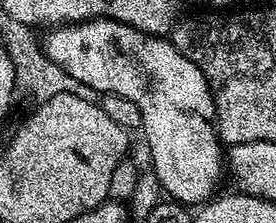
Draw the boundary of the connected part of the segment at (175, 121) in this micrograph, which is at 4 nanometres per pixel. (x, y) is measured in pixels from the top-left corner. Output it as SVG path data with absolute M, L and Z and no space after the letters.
M97 17L95 21L58 25L49 28L47 33L48 38L43 38L42 41L44 53L54 59L58 67L74 75L78 83L94 87L94 91L101 95L116 93L130 99L138 107L141 112L142 134L144 133L144 141L148 144L148 157L152 160L150 168L160 180L163 192L185 207L203 206L217 192L215 189L220 185L220 176L225 176L226 153L213 124L216 108L212 102L212 92L208 90L200 68L181 55L171 40L160 35L143 33L126 23L115 21L113 17Z

